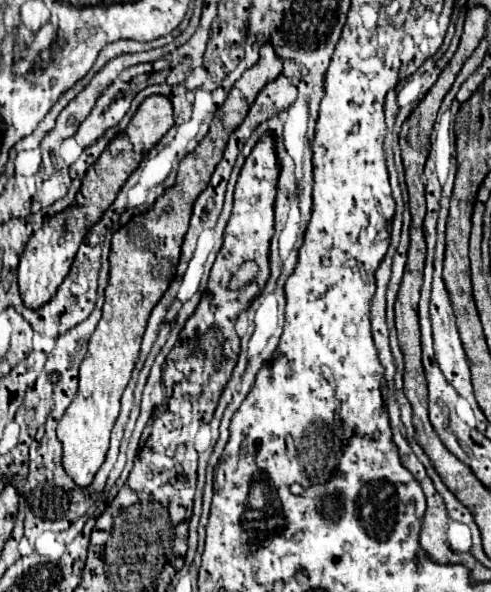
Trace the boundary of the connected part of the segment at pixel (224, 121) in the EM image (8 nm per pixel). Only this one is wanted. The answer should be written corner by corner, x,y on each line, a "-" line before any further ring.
272,45
260,47
260,59
254,67
246,69
244,75
234,83
226,101
216,111
208,135
198,143
198,147
188,153
178,167
176,183
156,199
156,203
140,215
134,215
124,227
120,227
112,237
110,247
110,279
106,287
106,301
102,307
102,319
90,337
88,353
80,365
80,387
76,399
70,403
66,413
58,423
58,439
62,443
62,467
74,479
76,485
88,487
104,463
110,431
120,411
120,397
130,381
134,369
140,341
146,329
150,311
166,293
170,281
176,275
176,265
180,259
180,245
188,231
188,221
192,215
192,205
196,197
208,187
216,165
222,159
228,137
248,115
260,89
274,81
282,73
282,59
274,53

